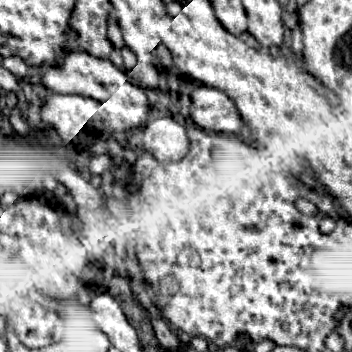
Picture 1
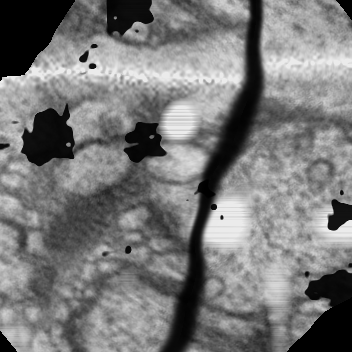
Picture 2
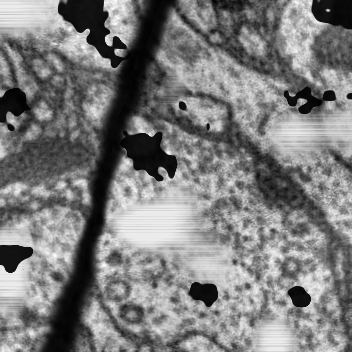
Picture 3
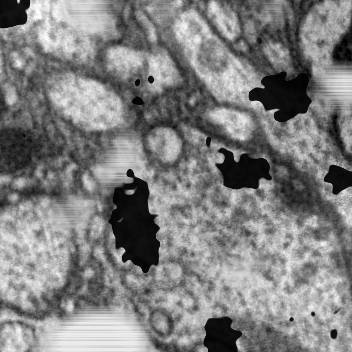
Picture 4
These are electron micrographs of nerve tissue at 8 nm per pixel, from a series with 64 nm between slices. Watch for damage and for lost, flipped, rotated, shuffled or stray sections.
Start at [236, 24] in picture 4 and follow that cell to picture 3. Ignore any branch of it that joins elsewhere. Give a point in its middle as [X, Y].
[197, 4]

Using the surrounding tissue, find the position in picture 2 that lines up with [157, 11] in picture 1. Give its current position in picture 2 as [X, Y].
[76, 37]

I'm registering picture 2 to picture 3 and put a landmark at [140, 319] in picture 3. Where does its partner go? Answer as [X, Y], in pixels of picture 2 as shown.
[248, 296]

